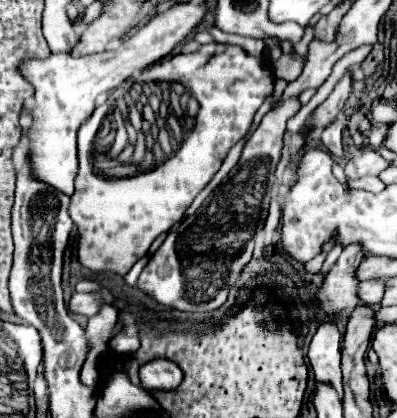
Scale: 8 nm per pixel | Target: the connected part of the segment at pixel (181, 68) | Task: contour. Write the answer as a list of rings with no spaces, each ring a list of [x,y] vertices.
[[[205,44],[201,52],[193,54],[177,54],[173,58],[165,58],[149,69],[143,71],[142,84],[148,82],[179,82],[183,84],[199,102],[199,114],[195,118],[195,128],[187,134],[187,140],[181,142],[179,150],[169,156],[163,164],[155,168],[147,168],[139,174],[127,176],[125,170],[121,172],[119,158],[107,156],[107,150],[111,150],[117,128],[113,122],[119,122],[119,106],[113,96],[103,106],[97,106],[97,110],[91,114],[91,118],[79,128],[79,174],[75,178],[75,194],[71,196],[69,214],[79,230],[79,262],[93,270],[93,272],[115,272],[119,276],[125,276],[129,268],[147,254],[153,240],[167,232],[191,206],[195,196],[209,184],[209,180],[219,172],[227,152],[249,132],[251,122],[259,106],[263,104],[265,96],[273,92],[273,74],[269,66],[255,56],[249,56],[239,46],[227,46],[227,44]]]

